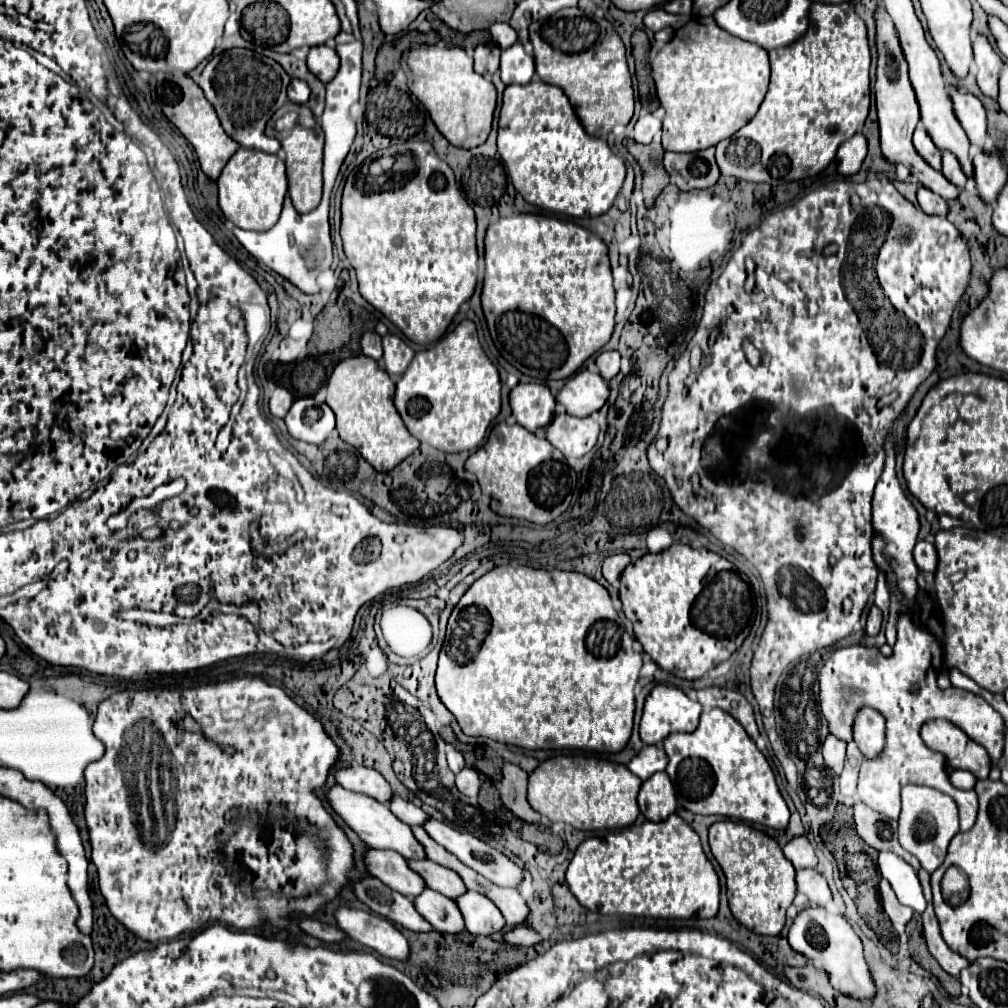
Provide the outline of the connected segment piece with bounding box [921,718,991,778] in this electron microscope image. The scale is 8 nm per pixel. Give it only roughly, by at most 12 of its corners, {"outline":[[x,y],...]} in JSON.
{"outline":[[927,720],[921,738],[951,768],[987,778],[991,758],[949,720]]}

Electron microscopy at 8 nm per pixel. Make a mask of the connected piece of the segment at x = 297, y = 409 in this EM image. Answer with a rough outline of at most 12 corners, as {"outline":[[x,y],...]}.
{"outline":[[313,396],[297,398],[285,416],[293,438],[323,444],[335,414]]}

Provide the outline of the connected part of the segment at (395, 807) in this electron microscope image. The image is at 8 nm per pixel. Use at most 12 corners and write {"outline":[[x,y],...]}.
{"outline":[[393,798],[389,808],[401,822],[423,826],[429,814],[411,802]]}

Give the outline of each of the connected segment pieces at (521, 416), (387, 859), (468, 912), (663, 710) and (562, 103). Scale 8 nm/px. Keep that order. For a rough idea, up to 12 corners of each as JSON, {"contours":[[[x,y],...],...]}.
{"contours":[[[543,382],[511,390],[517,422],[543,432],[555,416],[557,400]],[[369,850],[365,864],[375,878],[407,898],[425,880],[393,850]],[[477,892],[455,900],[475,936],[503,932],[499,908]],[[659,684],[645,700],[641,740],[693,732],[701,704]],[[505,88],[497,146],[517,192],[605,214],[625,164],[561,88]]]}

